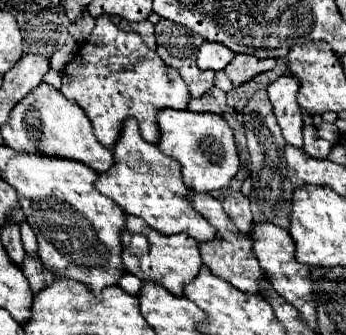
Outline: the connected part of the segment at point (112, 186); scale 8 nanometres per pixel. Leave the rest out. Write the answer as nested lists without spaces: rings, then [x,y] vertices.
[[[127,119],[121,131],[117,145],[113,147],[115,165],[111,171],[99,175],[97,189],[99,193],[111,197],[121,209],[129,215],[141,217],[149,227],[163,235],[189,233],[199,243],[215,239],[215,227],[207,223],[203,215],[199,215],[189,203],[189,187],[182,181],[180,164],[173,157],[167,157],[159,151],[157,145],[147,143],[139,133],[139,123],[135,119]]]

